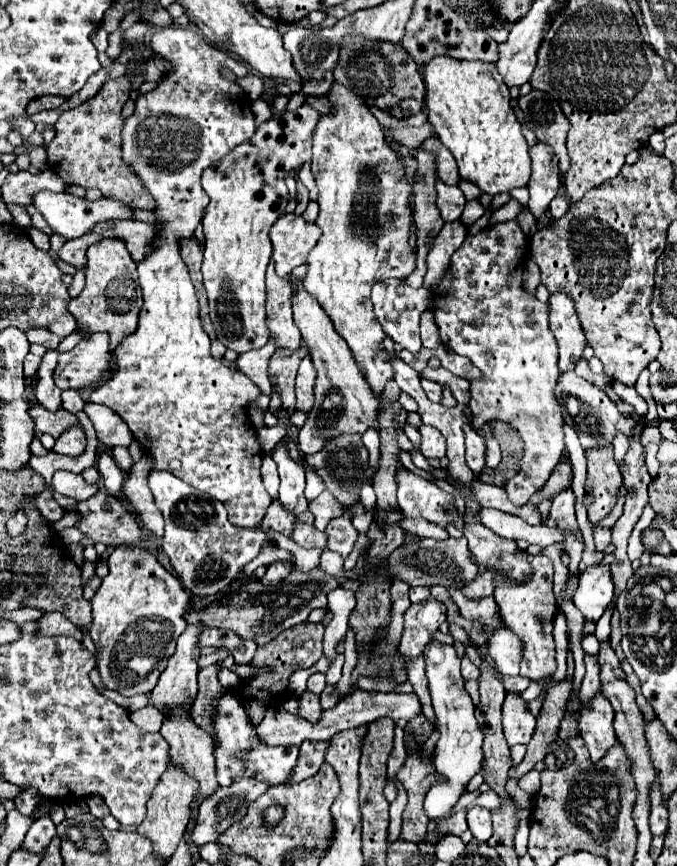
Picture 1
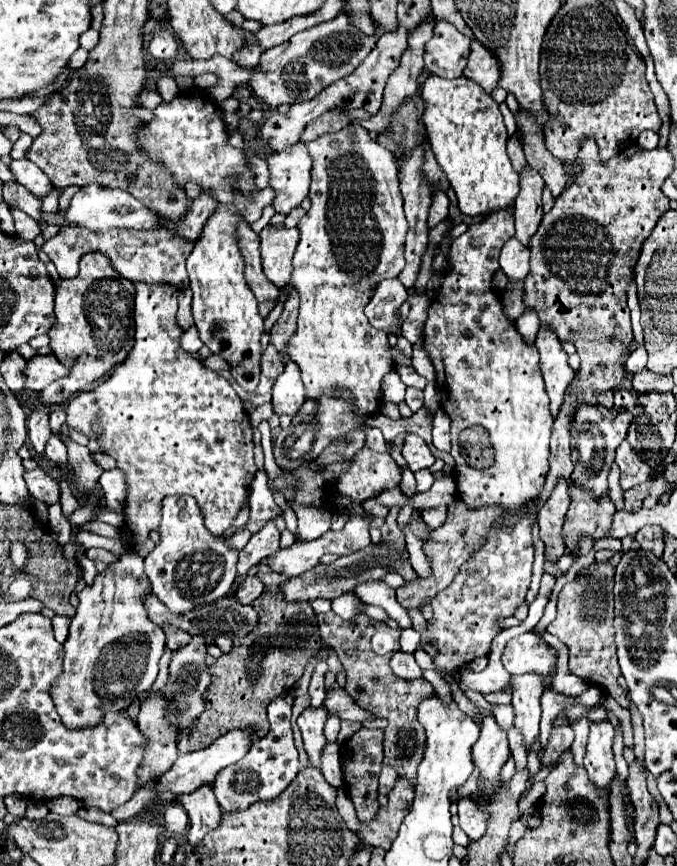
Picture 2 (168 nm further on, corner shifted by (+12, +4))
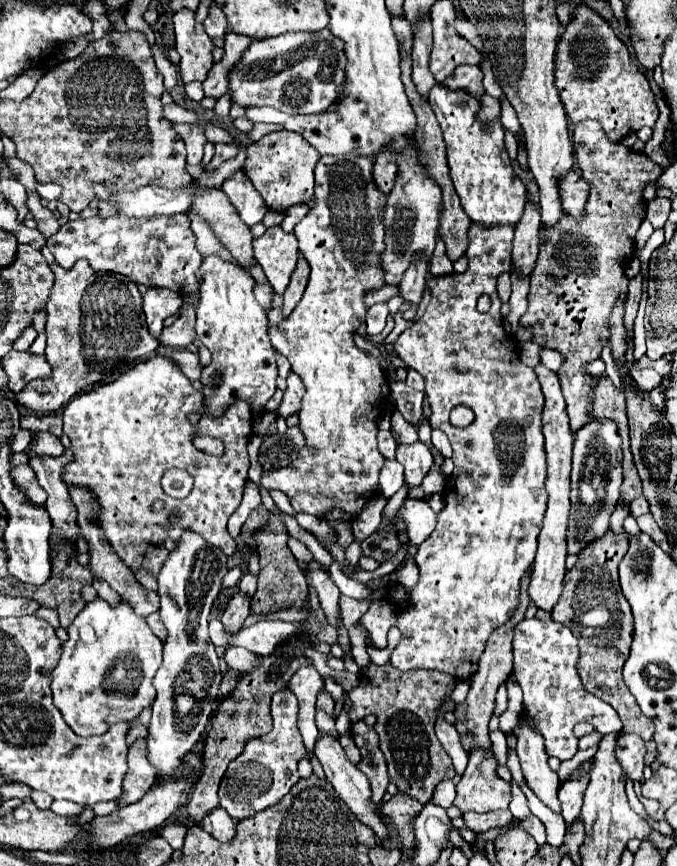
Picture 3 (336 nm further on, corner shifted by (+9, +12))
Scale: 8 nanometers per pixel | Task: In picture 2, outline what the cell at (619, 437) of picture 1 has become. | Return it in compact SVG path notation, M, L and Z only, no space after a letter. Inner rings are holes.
M613 465L611 473L609 473L609 497L611 497L617 511L623 509L623 489L619 485L619 479L621 479L621 471L617 465Z

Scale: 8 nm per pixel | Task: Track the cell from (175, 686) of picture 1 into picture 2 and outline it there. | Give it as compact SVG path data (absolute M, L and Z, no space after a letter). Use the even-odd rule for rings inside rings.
M161 693L149 695L141 703L139 721L137 721L139 731L147 739L143 761L137 771L139 787L167 773L179 755L177 737L173 737L173 733L165 729L163 717L165 717L165 701L161 701Z

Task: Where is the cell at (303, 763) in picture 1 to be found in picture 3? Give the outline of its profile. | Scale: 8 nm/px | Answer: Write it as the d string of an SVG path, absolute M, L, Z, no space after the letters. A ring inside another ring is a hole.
M326 677L324 681L326 681L326 687L324 687L324 689L336 699L336 705L334 705L334 717L338 717L338 715L344 711L344 691L342 691L342 687L340 687L334 679Z

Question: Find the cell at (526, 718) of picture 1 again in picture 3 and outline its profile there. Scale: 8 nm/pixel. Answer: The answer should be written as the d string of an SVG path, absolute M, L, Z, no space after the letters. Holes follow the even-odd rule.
M490 747L490 753L480 753L480 749L476 749L476 753L470 753L468 767L462 775L462 781L456 785L456 799L454 799L454 805L460 807L462 813L464 811L494 811L494 809L506 809L508 807L508 803L510 803L510 783L500 779L496 769L498 769L498 761L492 753L492 747Z

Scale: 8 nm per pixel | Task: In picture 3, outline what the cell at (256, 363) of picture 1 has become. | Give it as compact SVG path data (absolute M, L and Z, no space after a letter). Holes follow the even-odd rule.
M178 351L172 355L174 363L184 371L184 375L190 379L190 381L198 381L200 379L200 373L202 373L202 365L200 365L200 355L198 353L192 353L192 351Z

